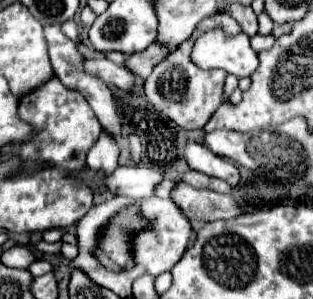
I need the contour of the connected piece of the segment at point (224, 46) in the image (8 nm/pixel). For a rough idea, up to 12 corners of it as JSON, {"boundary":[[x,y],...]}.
{"boundary":[[201,33],[191,51],[199,69],[249,77],[257,51],[249,35]]}

